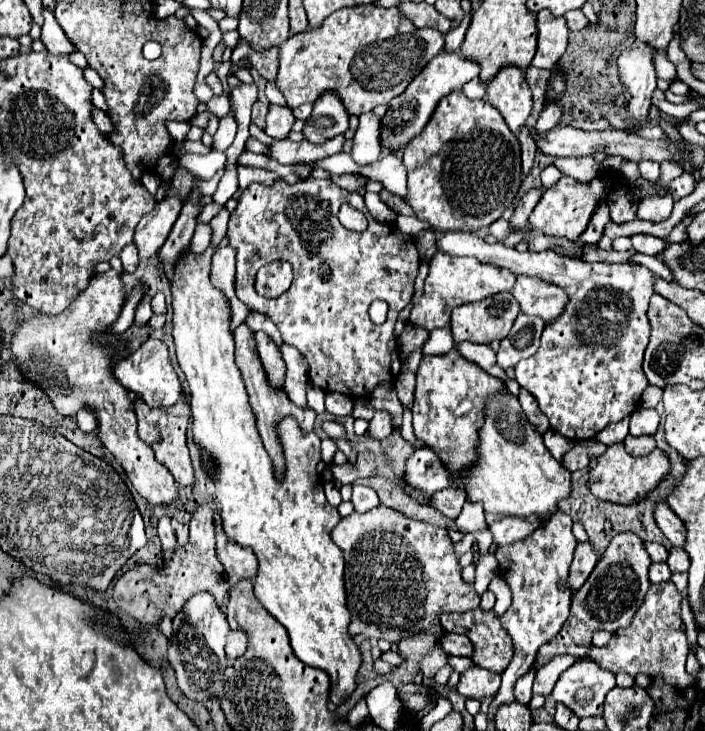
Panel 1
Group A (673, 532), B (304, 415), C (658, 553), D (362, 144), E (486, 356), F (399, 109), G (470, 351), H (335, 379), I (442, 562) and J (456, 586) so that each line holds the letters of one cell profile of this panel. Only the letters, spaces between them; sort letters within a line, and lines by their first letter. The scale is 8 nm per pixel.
A
B
C
D
E G
F
H
I J

